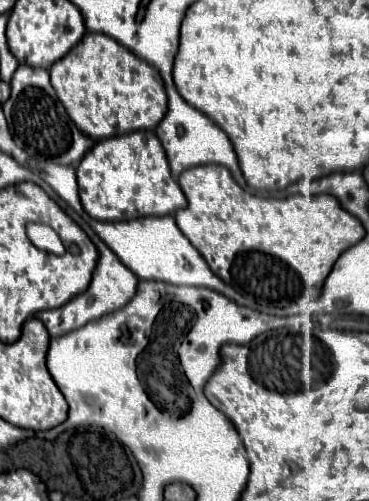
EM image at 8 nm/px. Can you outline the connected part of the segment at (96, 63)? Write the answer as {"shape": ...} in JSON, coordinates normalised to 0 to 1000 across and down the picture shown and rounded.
{"shape":[[[230,66],[220,86],[138,130],[133,146],[138,170],[187,234],[252,277],[420,257],[447,234],[453,186],[431,142],[295,70]]]}

